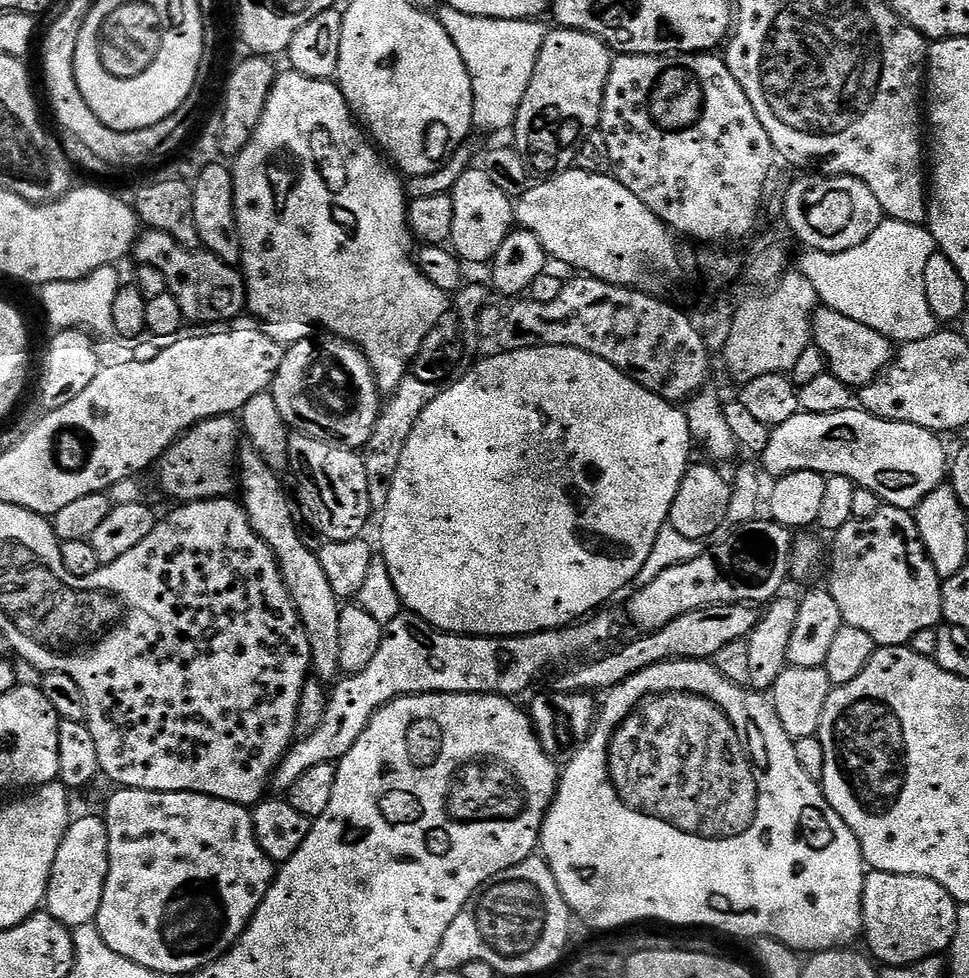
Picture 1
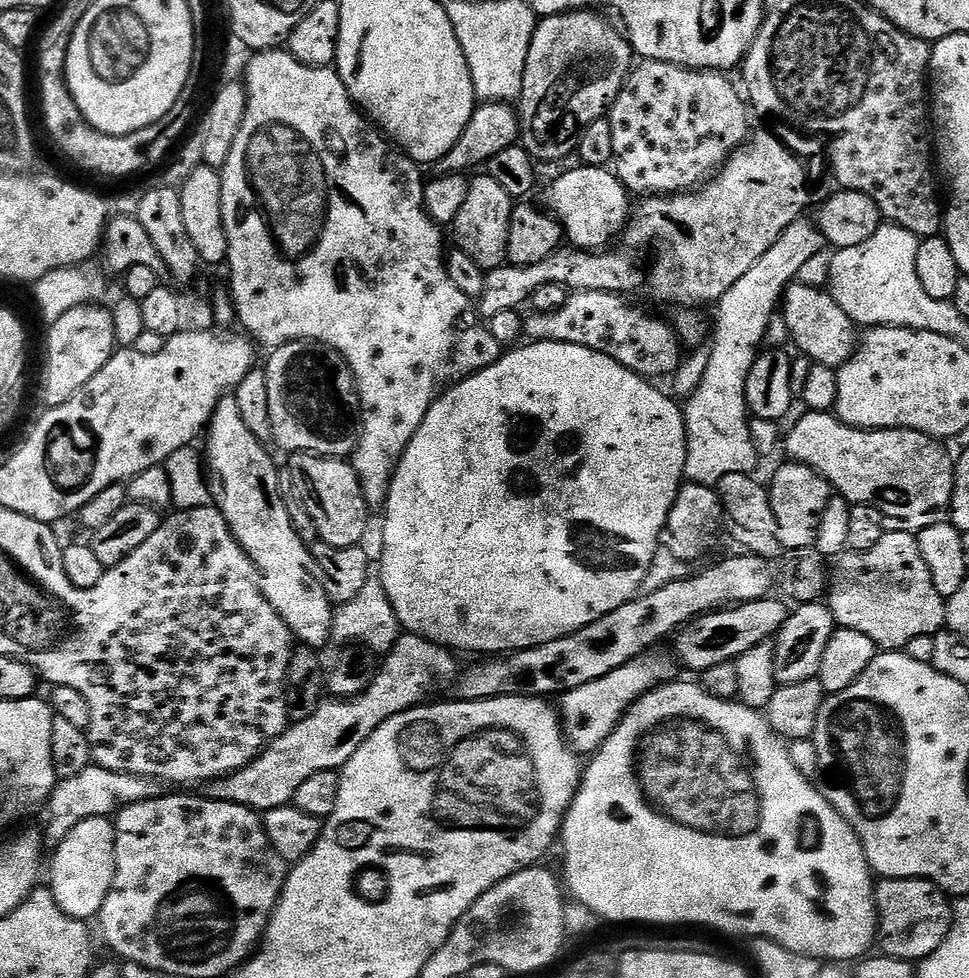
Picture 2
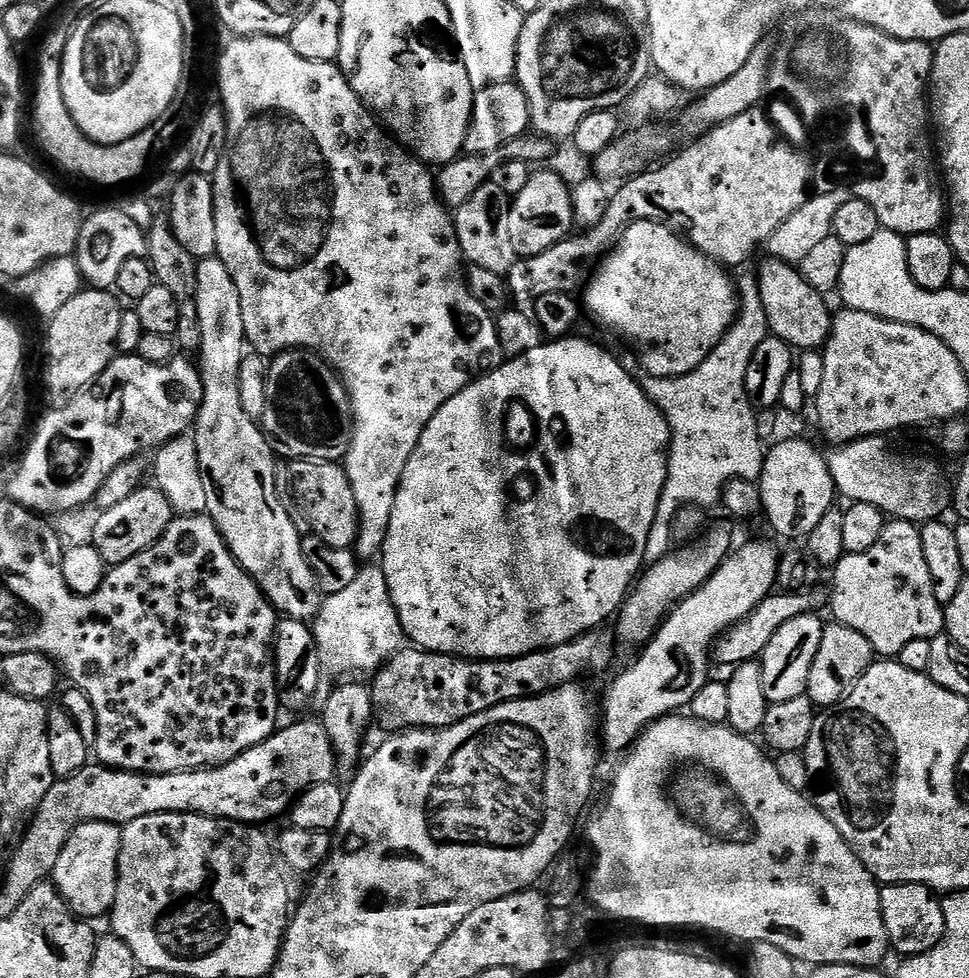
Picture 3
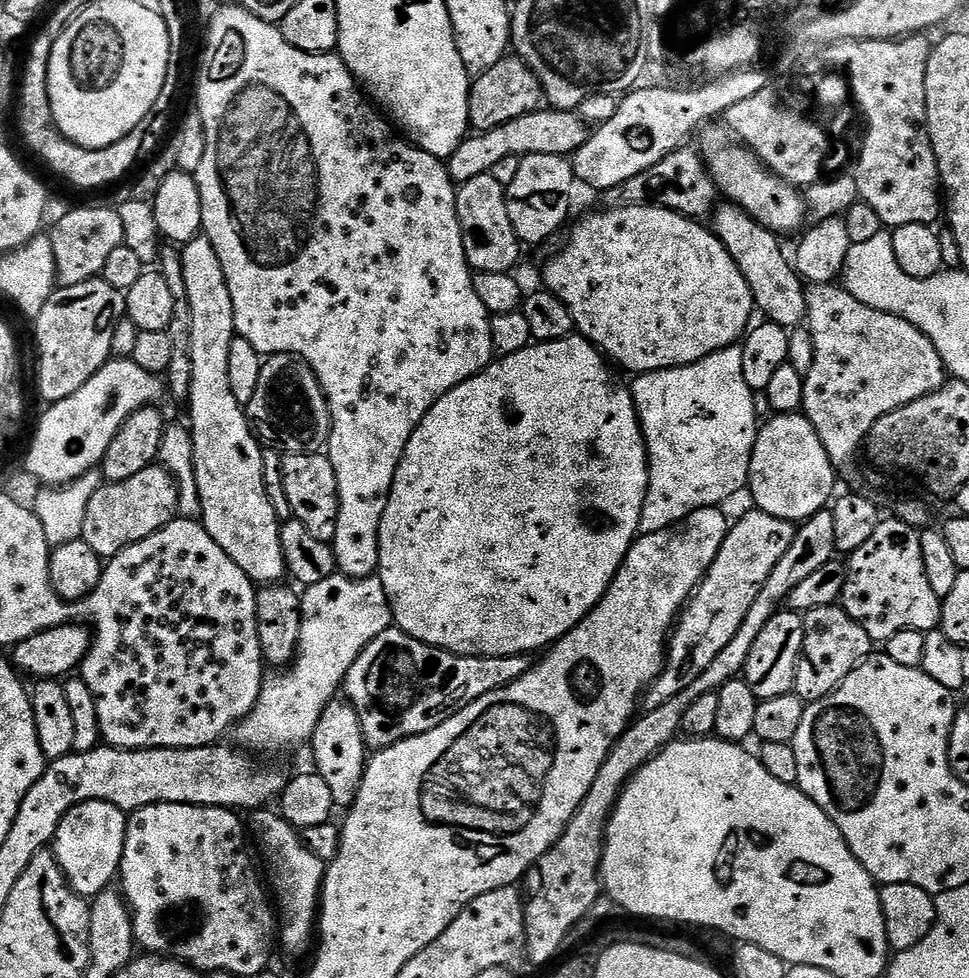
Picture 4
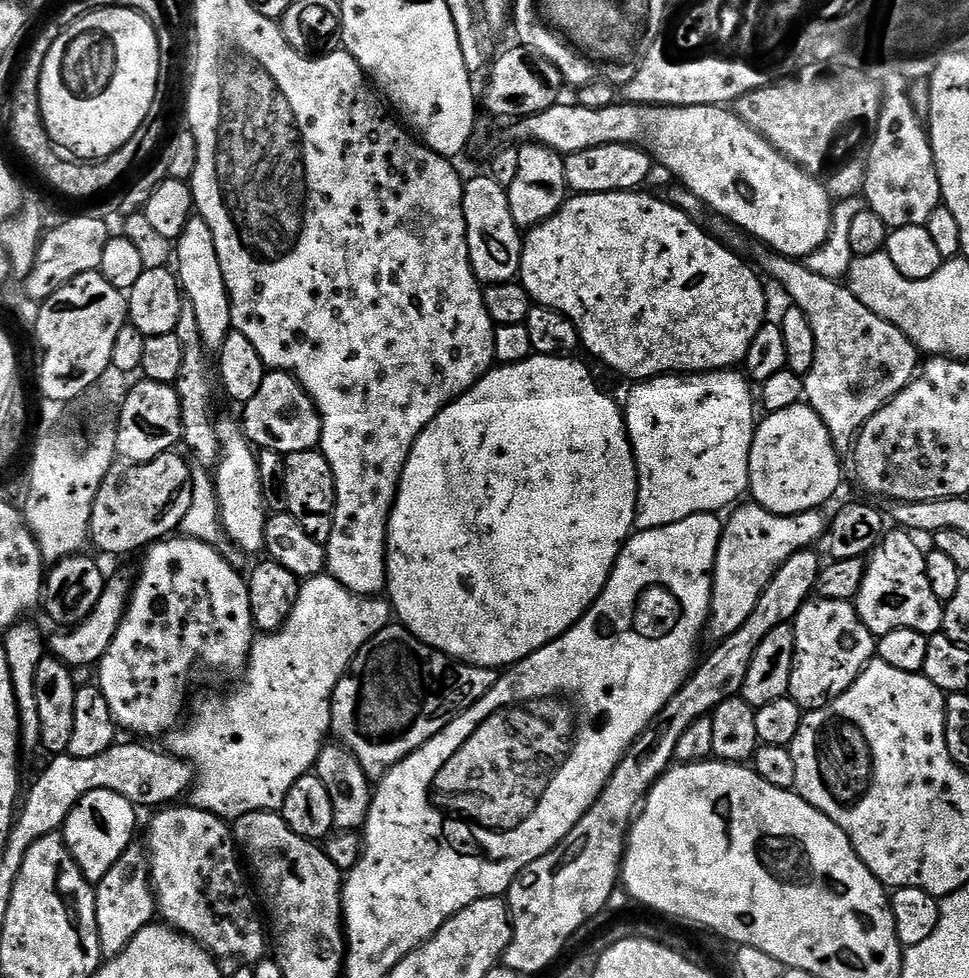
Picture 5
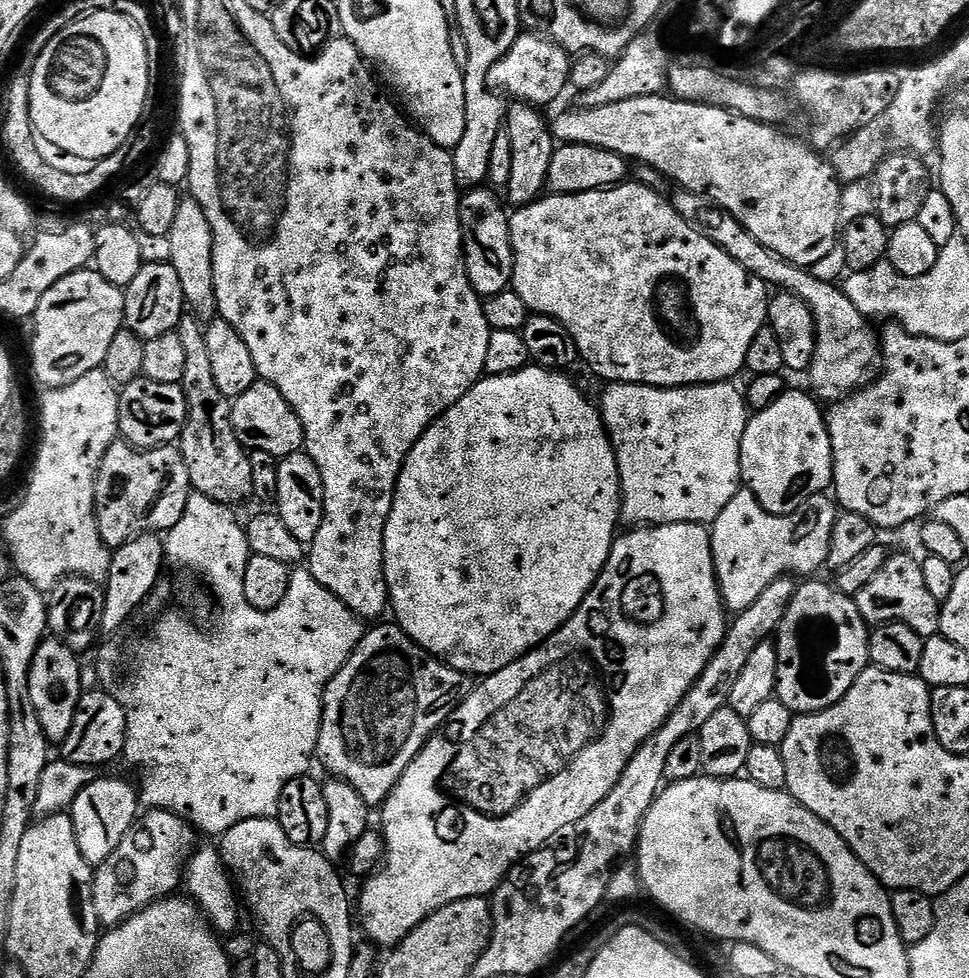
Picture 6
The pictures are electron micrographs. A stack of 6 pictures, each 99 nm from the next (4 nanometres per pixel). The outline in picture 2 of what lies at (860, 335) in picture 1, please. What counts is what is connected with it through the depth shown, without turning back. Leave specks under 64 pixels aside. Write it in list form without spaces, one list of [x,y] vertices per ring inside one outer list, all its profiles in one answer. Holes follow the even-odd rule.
[[[799,282],[791,283],[782,296],[782,312],[784,308],[784,320],[786,326],[803,357],[810,359],[821,367],[839,368],[845,361],[851,359],[855,353],[858,334],[855,333],[855,321],[842,310],[837,300],[829,291],[821,288],[810,287]]]

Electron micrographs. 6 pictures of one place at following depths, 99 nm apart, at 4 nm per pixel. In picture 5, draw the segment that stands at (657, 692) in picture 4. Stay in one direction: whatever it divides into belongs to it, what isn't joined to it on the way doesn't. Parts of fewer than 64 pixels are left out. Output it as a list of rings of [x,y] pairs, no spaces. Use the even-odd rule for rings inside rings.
[[[741,503],[731,513],[733,516],[726,520],[724,533],[720,535],[716,569],[712,572],[712,601],[706,625],[707,635],[712,635],[716,642],[734,634],[734,630],[738,630],[738,626],[742,626],[746,618],[750,618],[750,610],[754,610],[758,598],[762,598],[766,586],[786,562],[786,558],[811,549],[826,536],[826,516],[823,516],[823,511],[779,516],[760,504],[747,503]]]

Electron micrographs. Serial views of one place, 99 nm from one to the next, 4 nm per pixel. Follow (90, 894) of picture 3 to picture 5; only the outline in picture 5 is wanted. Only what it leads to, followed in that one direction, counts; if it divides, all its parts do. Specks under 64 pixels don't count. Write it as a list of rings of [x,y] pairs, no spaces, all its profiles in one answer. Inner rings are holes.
[[[109,788],[90,790],[90,794],[83,796],[74,805],[72,813],[64,824],[62,835],[64,845],[70,850],[74,862],[80,867],[87,880],[98,882],[102,878],[106,878],[106,870],[110,870],[110,866],[114,866],[114,862],[118,862],[118,858],[122,858],[125,850],[133,847],[132,835],[136,832],[136,812],[138,812],[137,805],[131,804],[122,794]]]

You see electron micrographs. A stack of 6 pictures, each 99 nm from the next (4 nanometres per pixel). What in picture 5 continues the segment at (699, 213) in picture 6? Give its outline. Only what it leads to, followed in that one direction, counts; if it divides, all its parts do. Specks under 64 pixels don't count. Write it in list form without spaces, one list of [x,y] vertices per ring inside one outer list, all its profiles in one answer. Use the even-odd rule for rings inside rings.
[[[765,251],[764,268],[784,287],[784,292],[789,296],[791,303],[806,314],[810,322],[810,330],[814,330],[814,366],[802,377],[804,381],[803,399],[816,411],[818,418],[826,426],[832,439],[832,445],[841,454],[851,453],[856,435],[860,427],[870,417],[882,410],[886,402],[894,397],[916,379],[918,369],[922,364],[922,356],[918,349],[902,334],[898,326],[886,322],[874,310],[870,310],[859,300],[851,288],[843,283],[822,278],[822,274],[814,274],[807,263],[791,256],[781,256],[778,252]]]

